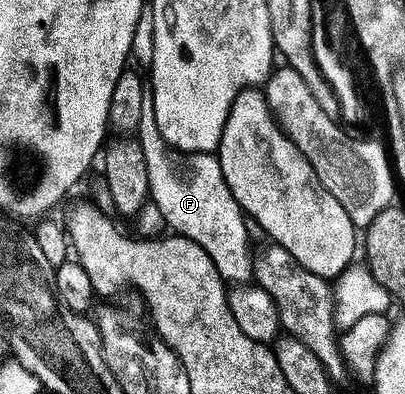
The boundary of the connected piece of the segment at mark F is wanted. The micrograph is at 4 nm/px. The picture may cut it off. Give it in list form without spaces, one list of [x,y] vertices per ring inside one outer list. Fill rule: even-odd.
[[[147,104],[143,108],[142,124],[139,131],[139,141],[143,148],[143,155],[147,160],[150,201],[159,208],[164,218],[166,227],[178,237],[191,239],[209,256],[219,271],[224,281],[231,286],[250,285],[256,274],[254,272],[254,257],[251,252],[249,240],[249,225],[247,216],[234,194],[227,187],[226,176],[223,175],[222,162],[216,153],[212,154],[185,154],[184,158],[179,157],[161,138],[159,126],[155,120],[155,108]],[[183,162],[189,165],[187,170],[183,169]]]

